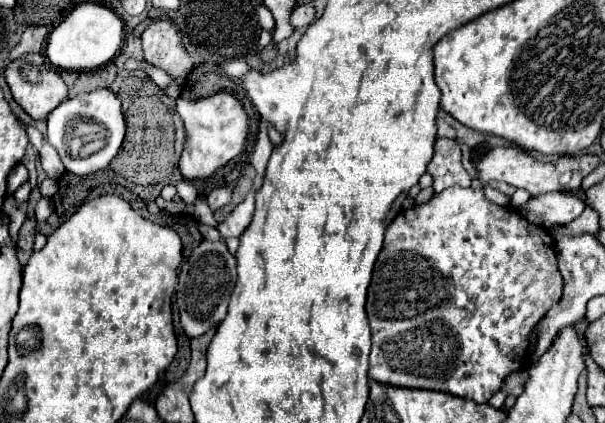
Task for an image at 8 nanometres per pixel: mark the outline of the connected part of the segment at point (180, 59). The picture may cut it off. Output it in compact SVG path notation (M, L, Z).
M153 22L141 36L145 62L163 68L169 76L181 78L193 70L193 60L181 44L171 22Z

